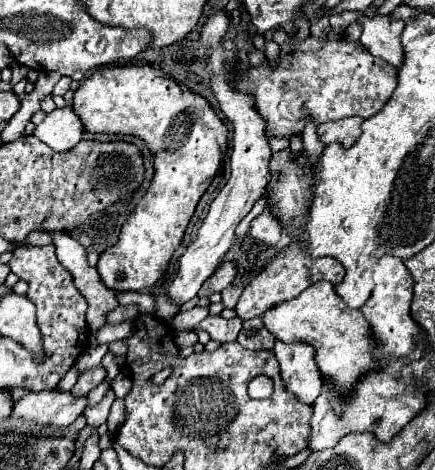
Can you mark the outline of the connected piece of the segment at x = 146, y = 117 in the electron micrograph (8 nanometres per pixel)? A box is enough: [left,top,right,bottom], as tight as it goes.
[72,66,228,292]

